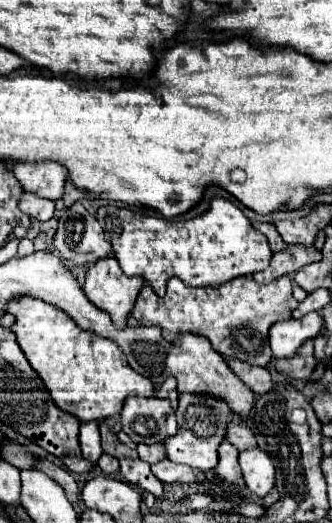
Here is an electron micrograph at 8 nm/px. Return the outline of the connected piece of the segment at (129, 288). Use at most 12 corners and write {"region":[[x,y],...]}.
{"region":[[115,257],[87,269],[83,291],[125,327],[141,277],[127,277]]}

